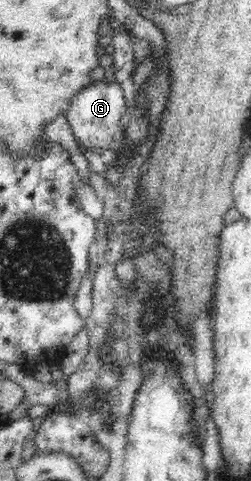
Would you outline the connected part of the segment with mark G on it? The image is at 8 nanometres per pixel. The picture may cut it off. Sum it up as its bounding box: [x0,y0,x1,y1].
[65,80,125,154]

